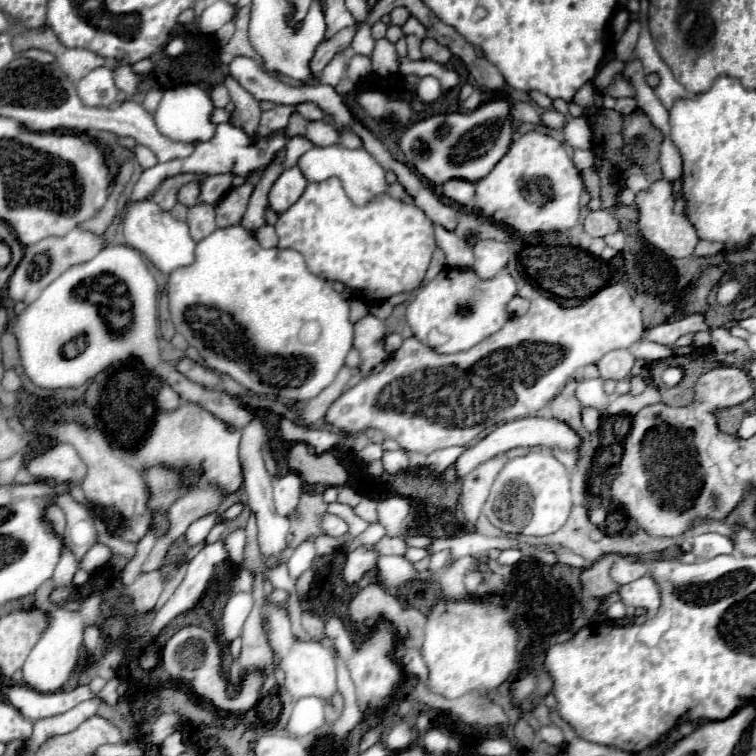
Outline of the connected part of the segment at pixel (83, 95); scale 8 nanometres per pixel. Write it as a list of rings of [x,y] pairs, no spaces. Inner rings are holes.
[[[102,66],[76,82],[76,92],[86,106],[112,106],[116,102],[118,88],[112,72]]]

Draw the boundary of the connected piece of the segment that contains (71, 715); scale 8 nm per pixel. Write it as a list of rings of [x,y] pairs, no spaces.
[[[88,700],[88,702],[74,706],[72,710],[64,712],[64,714],[56,714],[56,716],[34,722],[34,732],[28,740],[30,748],[38,748],[38,744],[42,744],[48,736],[60,736],[60,734],[68,734],[68,732],[76,730],[84,720],[88,720],[90,716],[96,714],[98,704],[100,704],[100,700]]]

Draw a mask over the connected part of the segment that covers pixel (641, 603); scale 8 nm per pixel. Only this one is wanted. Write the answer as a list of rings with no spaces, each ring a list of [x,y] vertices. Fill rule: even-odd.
[[[642,576],[630,584],[622,584],[618,588],[618,594],[620,594],[620,600],[632,608],[644,608],[644,610],[656,612],[660,604],[658,586],[654,584],[654,580],[650,580],[650,576]]]

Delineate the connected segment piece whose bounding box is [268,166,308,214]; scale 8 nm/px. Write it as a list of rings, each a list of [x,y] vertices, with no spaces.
[[[292,166],[286,168],[280,178],[274,182],[270,194],[268,194],[268,204],[272,210],[276,210],[278,214],[284,212],[286,208],[290,208],[290,204],[294,204],[294,200],[298,200],[298,196],[304,192],[306,188],[306,178],[302,176],[302,172]]]

